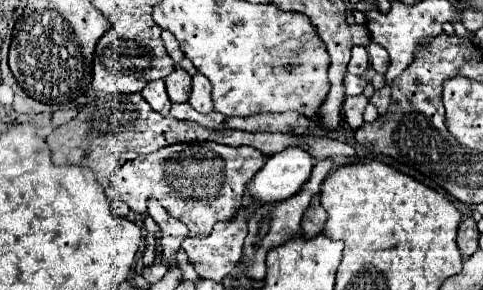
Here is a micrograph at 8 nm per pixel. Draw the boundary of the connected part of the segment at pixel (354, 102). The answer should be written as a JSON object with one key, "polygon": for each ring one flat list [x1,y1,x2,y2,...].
{"polygon":[[364,95,346,97,346,101,344,101,344,117,346,117,346,123,350,125,350,129,356,131,364,123,362,113,364,113,366,103,368,103,368,99]]}

